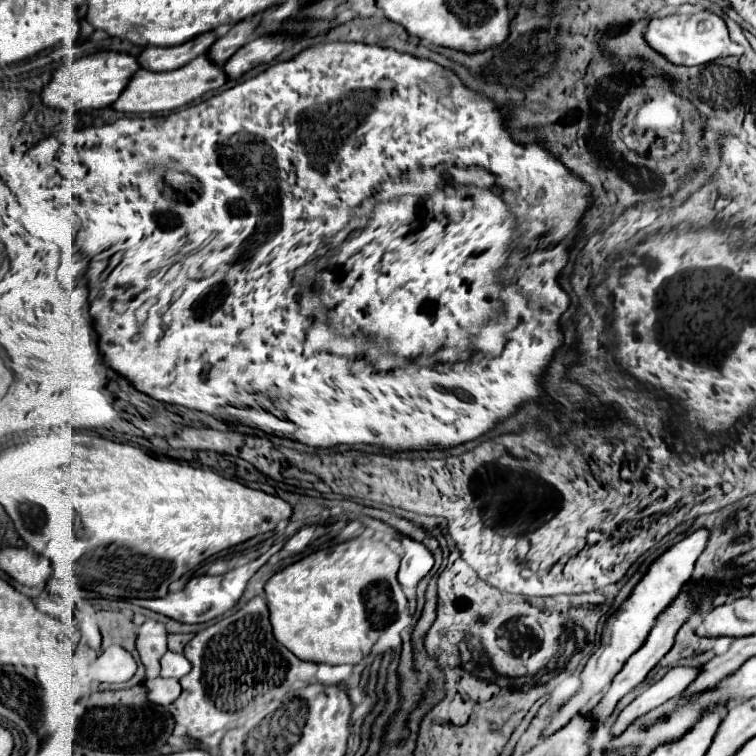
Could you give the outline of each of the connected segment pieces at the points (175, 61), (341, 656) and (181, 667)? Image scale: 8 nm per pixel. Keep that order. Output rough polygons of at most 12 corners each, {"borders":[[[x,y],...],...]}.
{"borders":[[[203,33],[175,47],[145,47],[141,69],[171,71],[203,55],[213,33]],[[371,537],[265,585],[275,639],[357,665],[407,607],[399,555]],[[167,651],[161,659],[161,677],[181,679],[191,671],[183,653]]]}

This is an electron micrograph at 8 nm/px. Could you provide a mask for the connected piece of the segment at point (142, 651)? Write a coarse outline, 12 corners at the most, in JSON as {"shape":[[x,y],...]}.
{"shape":[[155,619],[137,627],[137,653],[147,679],[159,677],[167,629]]}

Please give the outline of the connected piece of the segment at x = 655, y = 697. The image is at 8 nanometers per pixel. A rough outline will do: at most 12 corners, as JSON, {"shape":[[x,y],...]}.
{"shape":[[673,667],[619,713],[611,737],[679,695],[697,667]]}

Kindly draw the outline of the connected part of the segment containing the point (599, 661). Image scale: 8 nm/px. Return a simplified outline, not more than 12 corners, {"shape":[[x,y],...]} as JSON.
{"shape":[[699,529],[649,567],[607,619],[581,689],[541,739],[599,697],[645,643],[657,615],[691,579],[709,531]]}

